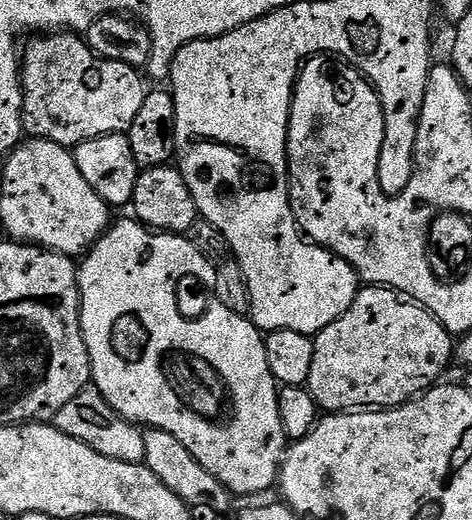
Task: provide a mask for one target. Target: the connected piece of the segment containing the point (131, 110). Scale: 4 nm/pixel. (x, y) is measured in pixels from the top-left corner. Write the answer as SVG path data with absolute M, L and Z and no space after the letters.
M42 33L30 44L25 44L20 55L22 77L22 125L27 136L47 139L62 147L75 148L78 144L101 135L117 135L129 131L132 120L148 90L142 84L143 72L115 59L100 59L89 43L78 33Z

